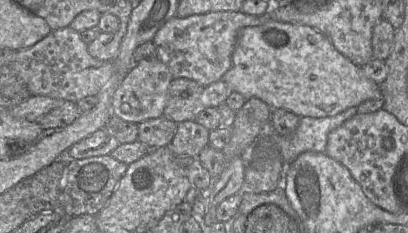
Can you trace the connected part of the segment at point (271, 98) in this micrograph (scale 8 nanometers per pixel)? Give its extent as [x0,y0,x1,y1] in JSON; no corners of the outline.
[221,21,382,117]

